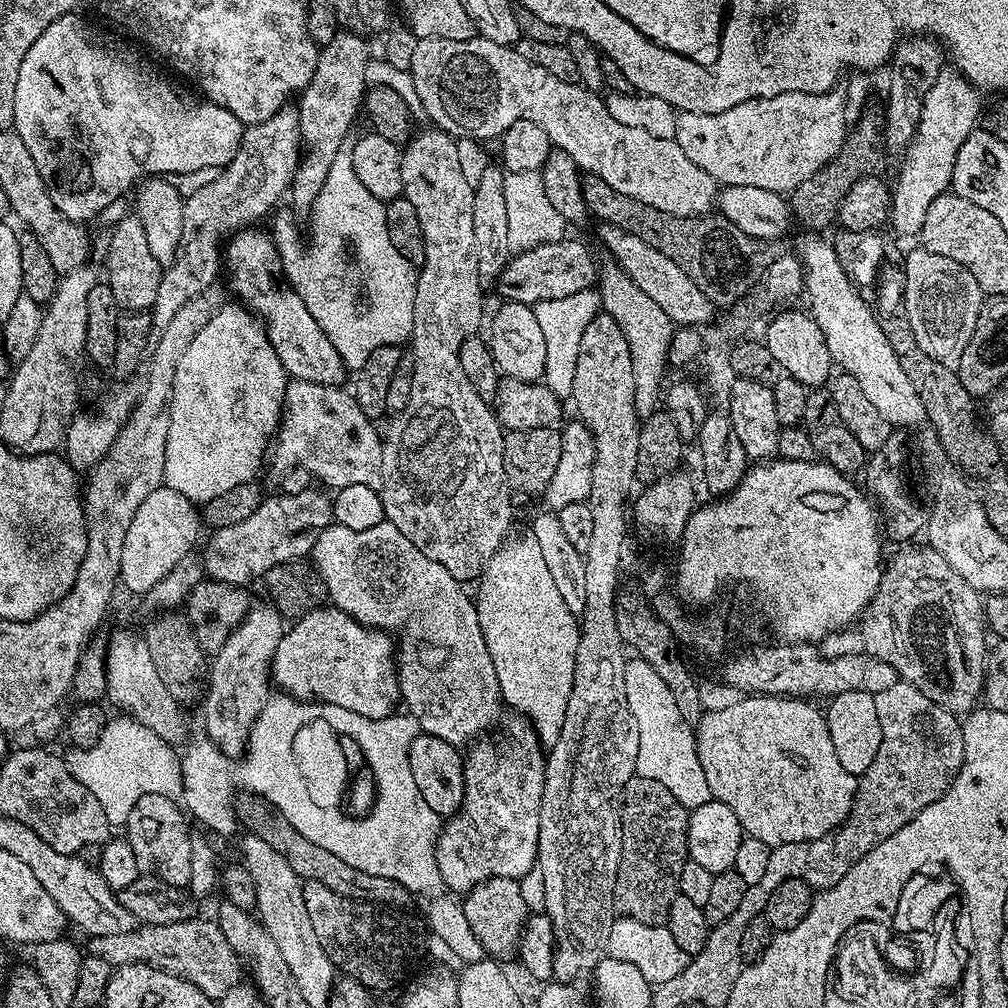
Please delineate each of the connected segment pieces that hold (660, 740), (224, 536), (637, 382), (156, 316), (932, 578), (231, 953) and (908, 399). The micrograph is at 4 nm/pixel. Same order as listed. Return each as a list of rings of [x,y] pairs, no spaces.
[[[639,658],[627,661],[626,702],[630,702],[630,714],[634,714],[634,722],[638,722],[636,775],[662,782],[662,786],[666,786],[666,790],[689,810],[713,799],[706,774],[702,774],[702,762],[698,762],[693,729],[683,721],[669,687],[649,662]]]
[[[313,486],[302,490],[302,494],[297,496],[269,495],[260,503],[258,510],[254,510],[254,514],[246,518],[246,522],[234,522],[234,526],[215,529],[208,540],[208,549],[202,552],[205,573],[222,584],[248,586],[251,585],[251,580],[259,581],[264,573],[269,572],[274,566],[307,557],[318,542],[322,530],[326,530],[328,525],[333,523],[332,496],[327,491],[324,493],[319,490],[324,491]]]
[[[615,262],[601,267],[598,274],[598,298],[601,309],[607,316],[614,318],[622,332],[626,334],[626,342],[630,346],[630,358],[634,366],[634,410],[641,420],[649,420],[658,411],[658,401],[666,388],[664,368],[669,367],[668,355],[672,345],[674,325],[670,314],[664,313],[662,306],[649,298],[647,294],[638,290],[634,282]]]
[[[285,106],[266,118],[266,122],[247,125],[232,161],[217,171],[209,184],[187,193],[180,245],[176,257],[164,269],[162,282],[158,282],[158,298],[154,298],[150,309],[153,329],[170,326],[174,314],[190,298],[198,298],[217,283],[216,275],[222,272],[221,245],[241,228],[260,222],[279,202],[280,195],[291,189],[301,155],[300,114],[295,107]]]
[[[916,546],[905,547],[908,549],[898,553],[889,564],[887,561],[883,569],[880,586],[859,625],[860,636],[864,639],[863,651],[882,662],[890,662],[897,677],[903,683],[913,684],[922,690],[930,702],[957,714],[971,713],[978,704],[974,692],[980,691],[978,684],[968,678],[970,670],[964,666],[966,662],[960,660],[958,644],[954,638],[956,630],[950,614],[956,616],[962,608],[977,608],[982,603],[981,593],[976,592],[974,586],[970,586],[970,582],[966,582],[966,578],[962,578],[962,574],[958,574],[958,570],[954,570],[954,566],[950,566],[950,562],[946,562],[946,558],[942,558],[942,554],[938,554],[932,547],[912,547]]]
[[[200,919],[179,920],[169,924],[140,924],[134,930],[126,930],[122,934],[90,936],[86,940],[86,952],[94,958],[102,958],[113,969],[127,964],[148,964],[151,968],[169,972],[198,986],[202,994],[218,1002],[241,983],[242,961],[230,942],[226,942],[226,934],[222,934],[219,923],[215,919]]]
[[[808,234],[808,237],[800,244],[798,255],[801,264],[804,265],[804,287],[806,297],[812,303],[810,315],[822,326],[822,334],[826,334],[826,346],[832,355],[832,363],[841,373],[858,378],[858,383],[862,385],[862,390],[870,398],[870,403],[884,415],[897,429],[909,430],[916,428],[921,423],[925,423],[926,417],[922,398],[918,398],[918,390],[914,390],[914,385],[910,383],[910,378],[906,378],[906,373],[902,370],[902,362],[898,362],[898,354],[890,346],[886,334],[882,330],[877,313],[871,304],[860,295],[852,279],[842,270],[842,262],[838,262],[838,254],[832,249],[831,243],[827,239],[819,240],[818,237]]]

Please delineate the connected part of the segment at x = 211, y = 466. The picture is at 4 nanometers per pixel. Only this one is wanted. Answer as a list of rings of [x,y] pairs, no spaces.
[[[232,304],[221,306],[210,322],[194,334],[194,342],[182,354],[178,374],[174,374],[164,484],[193,502],[213,500],[218,494],[226,494],[226,490],[234,490],[234,486],[249,483],[264,460],[264,451],[277,435],[280,414],[284,411],[286,373],[282,362],[268,340],[263,323],[247,307]]]

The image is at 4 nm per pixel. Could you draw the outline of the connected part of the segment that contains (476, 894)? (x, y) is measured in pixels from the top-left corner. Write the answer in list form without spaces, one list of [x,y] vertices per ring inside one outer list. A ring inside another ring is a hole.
[[[492,878],[474,886],[463,897],[466,922],[470,922],[470,930],[482,942],[485,957],[493,961],[505,962],[517,955],[520,947],[520,936],[524,933],[524,924],[530,915],[526,901],[522,898],[519,880],[510,878]]]

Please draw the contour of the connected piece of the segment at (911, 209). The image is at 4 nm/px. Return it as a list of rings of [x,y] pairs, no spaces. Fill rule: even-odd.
[[[944,66],[938,74],[937,81],[930,86],[929,93],[924,98],[915,139],[903,153],[904,165],[900,168],[900,178],[897,184],[894,184],[892,193],[890,224],[902,235],[919,237],[922,222],[926,222],[926,210],[930,210],[934,198],[949,191],[954,174],[954,162],[958,160],[958,150],[962,150],[962,142],[966,142],[966,138],[974,131],[975,124],[972,123],[980,116],[980,96],[981,93],[972,87],[972,83],[952,66]]]

